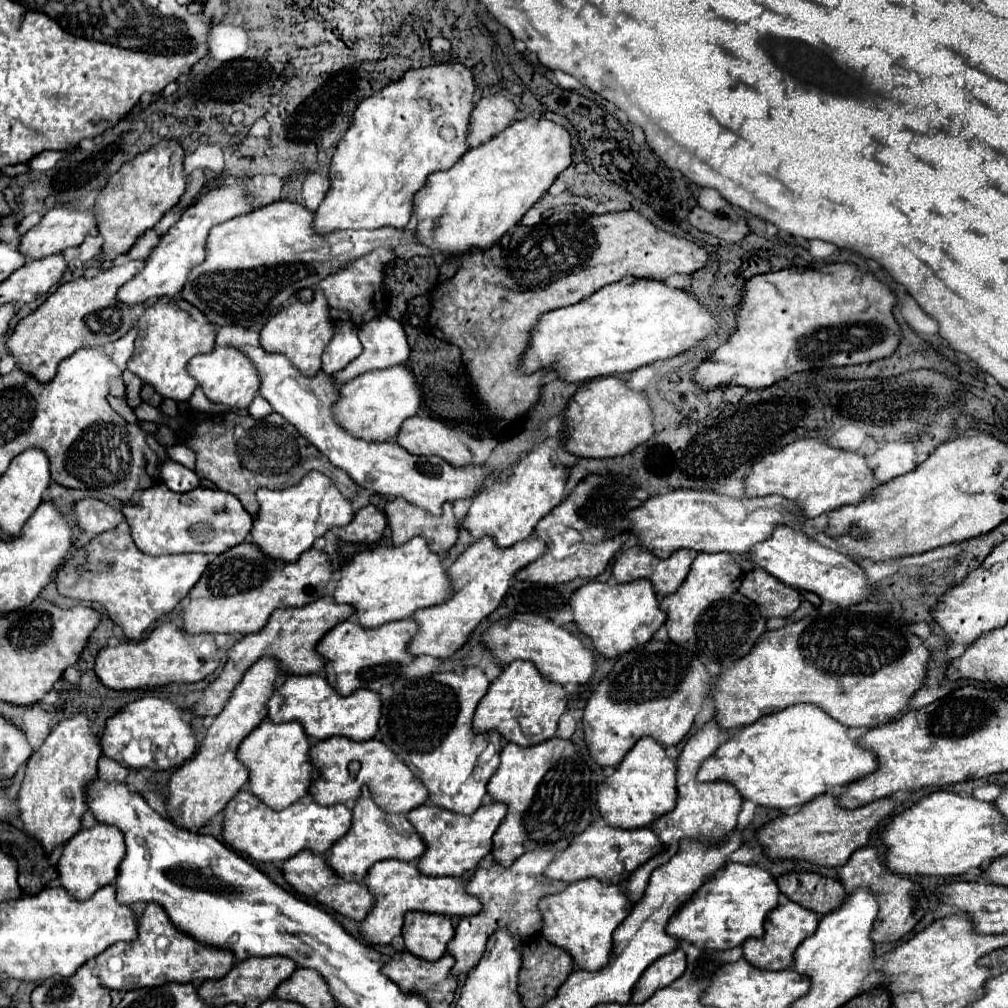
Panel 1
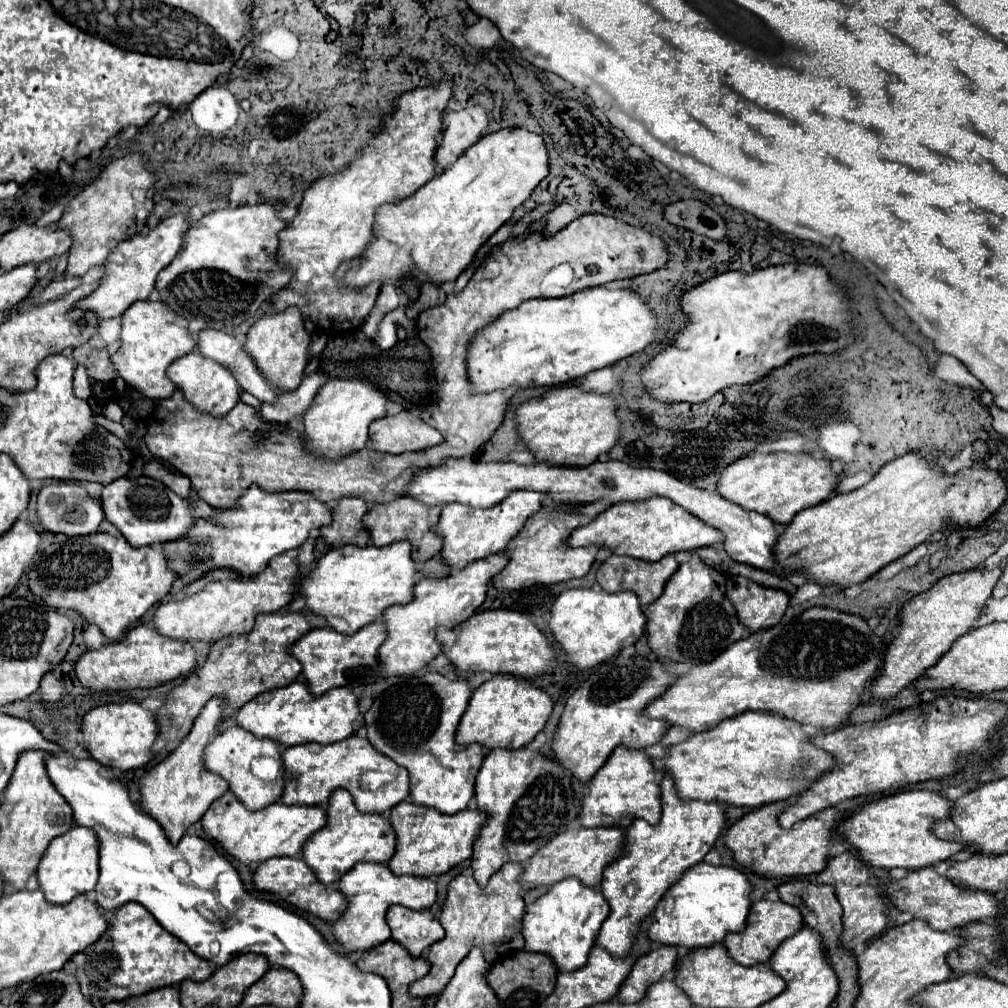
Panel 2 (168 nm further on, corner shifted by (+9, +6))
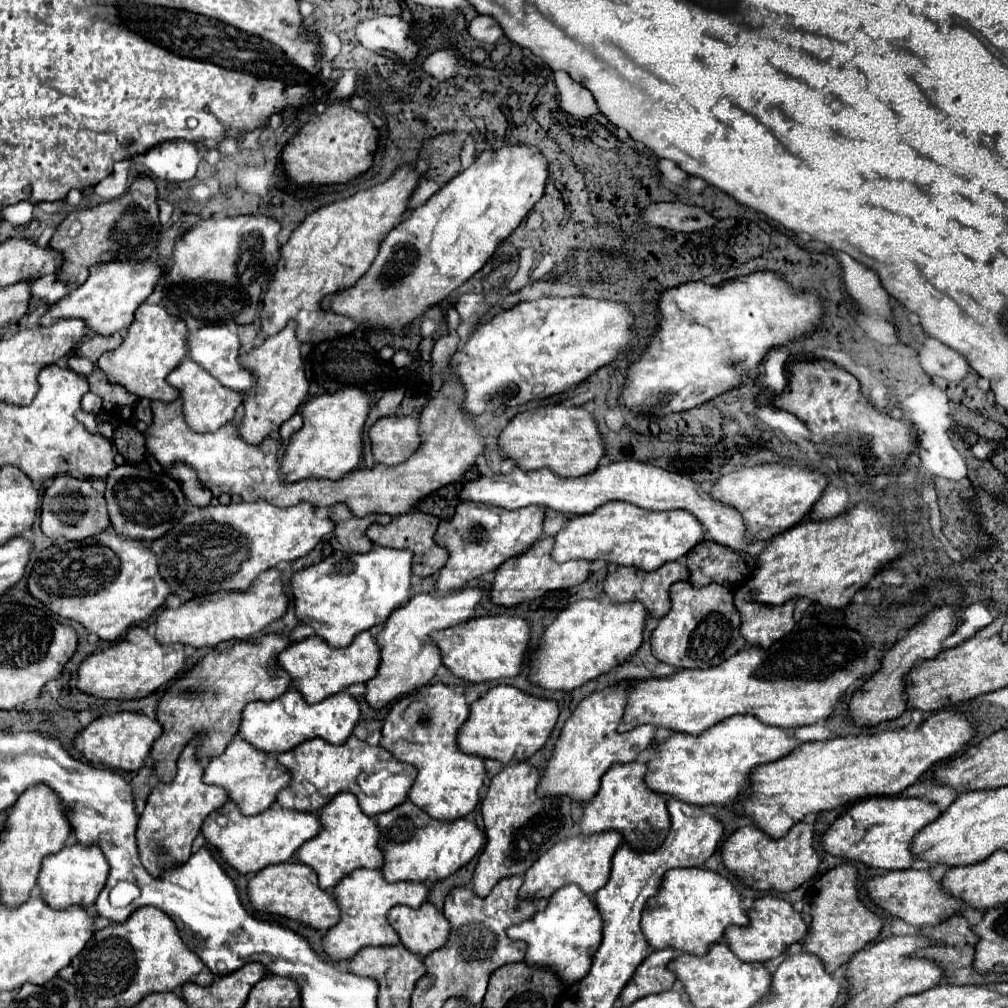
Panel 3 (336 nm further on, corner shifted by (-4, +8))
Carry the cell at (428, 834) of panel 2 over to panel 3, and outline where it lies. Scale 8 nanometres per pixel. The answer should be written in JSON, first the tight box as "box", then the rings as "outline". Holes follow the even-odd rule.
{"box":[377,800,485,882],"outline":[[[411,800],[403,802],[401,806],[383,812],[377,816],[381,840],[379,846],[385,854],[383,876],[393,882],[401,880],[417,880],[417,882],[439,882],[459,868],[463,868],[485,844],[485,836],[473,820],[457,818],[451,822],[435,820],[423,810],[419,810]]]}

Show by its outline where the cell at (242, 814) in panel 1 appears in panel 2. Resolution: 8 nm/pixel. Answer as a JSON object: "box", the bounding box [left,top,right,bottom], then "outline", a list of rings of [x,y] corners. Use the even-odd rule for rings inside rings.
{"box":[200,792,326,866],"outline":[[[226,792],[206,810],[200,822],[206,836],[216,840],[228,856],[234,856],[242,864],[252,866],[276,856],[298,856],[304,842],[314,832],[324,828],[326,812],[320,806],[286,806],[282,802],[274,802],[262,810],[252,812],[246,810],[232,792]]]}

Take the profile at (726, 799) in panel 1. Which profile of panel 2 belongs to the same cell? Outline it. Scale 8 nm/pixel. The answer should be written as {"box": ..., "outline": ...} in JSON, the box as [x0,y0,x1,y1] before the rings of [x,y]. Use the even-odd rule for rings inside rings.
{"box":[596,776,726,956],"outline":[[[664,776],[660,782],[660,800],[662,800],[662,818],[656,826],[650,826],[646,820],[634,820],[634,824],[624,832],[624,850],[622,854],[610,862],[604,868],[602,874],[602,882],[600,882],[600,890],[602,896],[606,896],[606,902],[610,904],[610,916],[604,920],[598,938],[596,938],[596,946],[602,944],[602,948],[606,948],[606,952],[610,952],[612,956],[626,956],[626,952],[630,952],[630,948],[634,948],[634,936],[638,936],[638,928],[640,924],[654,912],[658,900],[662,898],[662,894],[670,888],[670,884],[674,880],[678,880],[678,876],[682,876],[684,870],[688,870],[690,866],[702,862],[702,858],[710,852],[710,848],[714,846],[726,818],[724,812],[720,808],[718,802],[700,802],[700,800],[692,800],[692,802],[684,802],[676,796],[676,788],[674,788],[674,780],[670,776]]]}

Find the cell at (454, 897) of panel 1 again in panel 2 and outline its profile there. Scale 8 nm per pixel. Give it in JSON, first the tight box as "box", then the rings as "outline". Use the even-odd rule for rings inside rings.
{"box":[332,862,436,952],"outline":[[[358,862],[352,870],[348,870],[338,880],[338,890],[346,898],[348,906],[346,912],[332,924],[332,934],[338,940],[340,946],[344,946],[348,952],[364,952],[370,950],[384,940],[388,940],[388,924],[384,920],[386,910],[392,904],[400,904],[412,910],[424,910],[430,908],[436,900],[436,882],[428,878],[418,876],[394,876],[388,866],[374,864],[374,862]]]}

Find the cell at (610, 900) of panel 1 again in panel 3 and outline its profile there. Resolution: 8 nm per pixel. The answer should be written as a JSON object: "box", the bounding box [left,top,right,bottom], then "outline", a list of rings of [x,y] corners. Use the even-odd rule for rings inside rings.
{"box":[507,884,603,984],"outline":[[[567,884],[549,898],[549,904],[543,912],[535,914],[523,924],[511,926],[507,934],[515,940],[527,942],[527,962],[535,966],[547,966],[549,970],[555,970],[565,984],[573,984],[591,968],[591,958],[603,940],[603,918],[589,894],[579,890],[577,884]]]}

